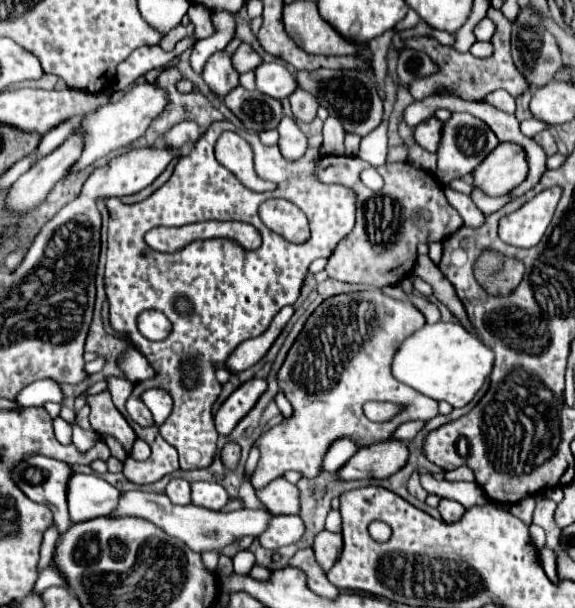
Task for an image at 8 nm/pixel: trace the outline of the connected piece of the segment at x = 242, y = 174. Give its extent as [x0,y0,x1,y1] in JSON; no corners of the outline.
[216,132,276,192]

